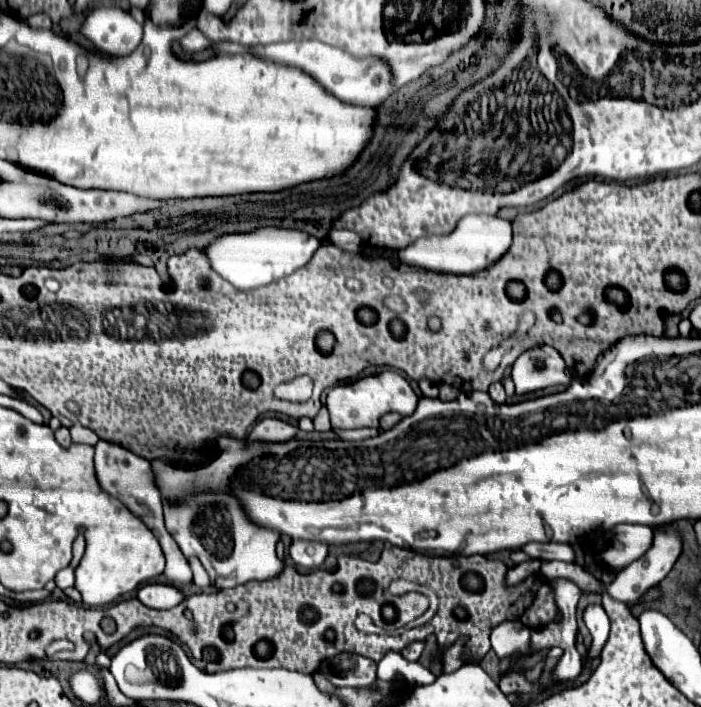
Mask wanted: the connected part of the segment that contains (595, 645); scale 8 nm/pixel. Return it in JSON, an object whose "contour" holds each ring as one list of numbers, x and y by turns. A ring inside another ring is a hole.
{"contour":[[588,606,586,612,584,612,584,622,586,626,590,628,590,634,592,634,592,644,588,648,588,654,584,658,586,660,594,660,600,656,606,640,608,640,608,632,610,632,610,620,604,612,602,606]]}

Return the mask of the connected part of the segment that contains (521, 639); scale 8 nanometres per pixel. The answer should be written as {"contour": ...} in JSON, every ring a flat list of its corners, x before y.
{"contour":[[511,620,500,622,492,634,492,650,498,658,510,658,510,656,528,656,532,654,530,644,530,629,522,623,514,623]]}

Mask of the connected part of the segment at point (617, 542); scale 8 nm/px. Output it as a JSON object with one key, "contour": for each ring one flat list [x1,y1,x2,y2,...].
{"contour":[[618,524,612,528,610,546,600,554,600,562,610,568,626,568,652,546,652,528,642,524]]}

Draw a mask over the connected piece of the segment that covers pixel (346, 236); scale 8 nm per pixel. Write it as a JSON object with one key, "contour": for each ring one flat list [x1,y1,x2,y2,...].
{"contour":[[332,230,328,238,334,246,338,246,346,252,358,252,362,246,362,238,352,230]]}

